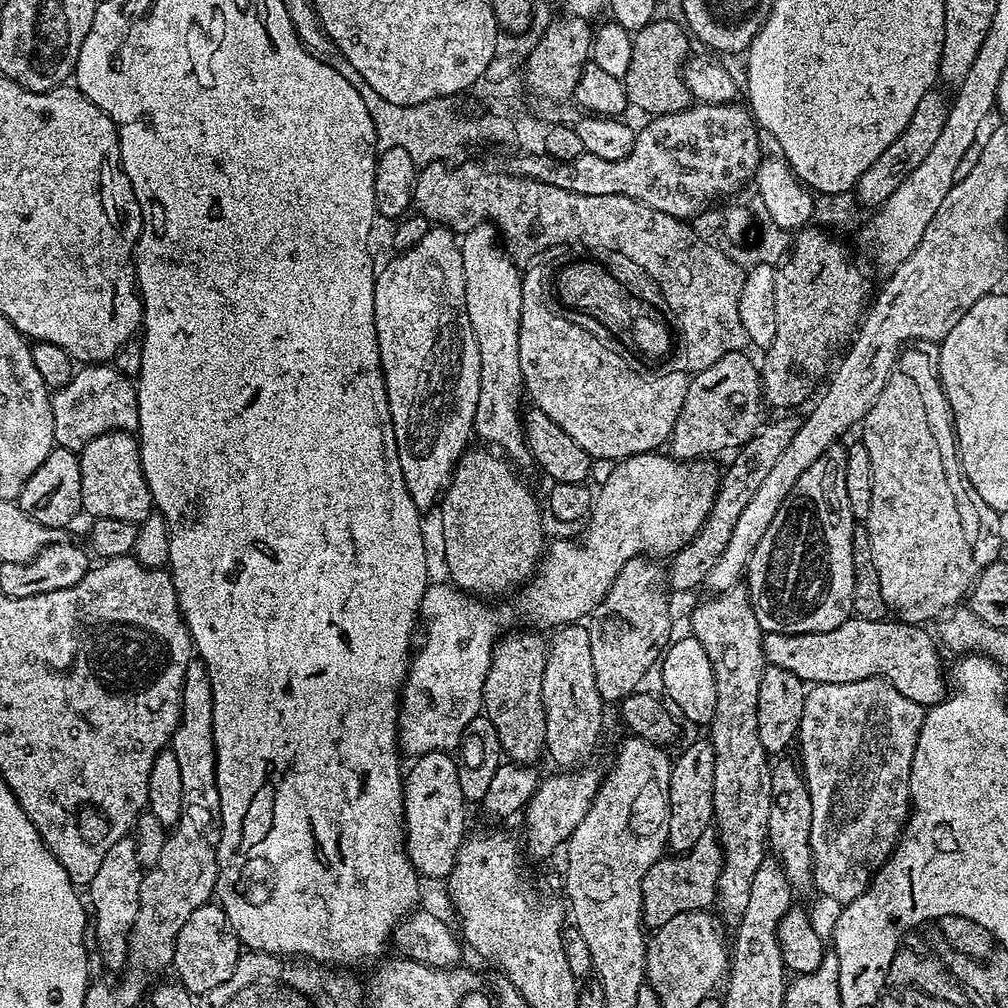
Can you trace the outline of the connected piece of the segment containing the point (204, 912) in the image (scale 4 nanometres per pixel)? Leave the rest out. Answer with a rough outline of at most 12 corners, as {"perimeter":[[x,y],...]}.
{"perimeter":[[216,902],[178,930],[175,979],[199,998],[222,986],[240,939]]}

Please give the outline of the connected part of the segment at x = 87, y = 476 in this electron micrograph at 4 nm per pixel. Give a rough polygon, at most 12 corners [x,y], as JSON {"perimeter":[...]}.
{"perimeter":[[131,432],[79,452],[83,511],[139,522],[154,510]]}

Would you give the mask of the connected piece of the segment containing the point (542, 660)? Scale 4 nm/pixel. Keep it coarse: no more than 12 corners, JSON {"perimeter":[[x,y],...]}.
{"perimeter":[[532,630],[492,651],[483,711],[511,763],[546,749],[542,670],[548,644]]}

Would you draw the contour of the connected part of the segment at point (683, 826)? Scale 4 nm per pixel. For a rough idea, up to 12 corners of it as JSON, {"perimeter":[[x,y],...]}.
{"perimeter":[[714,750],[672,761],[668,848],[692,851],[714,824]]}

